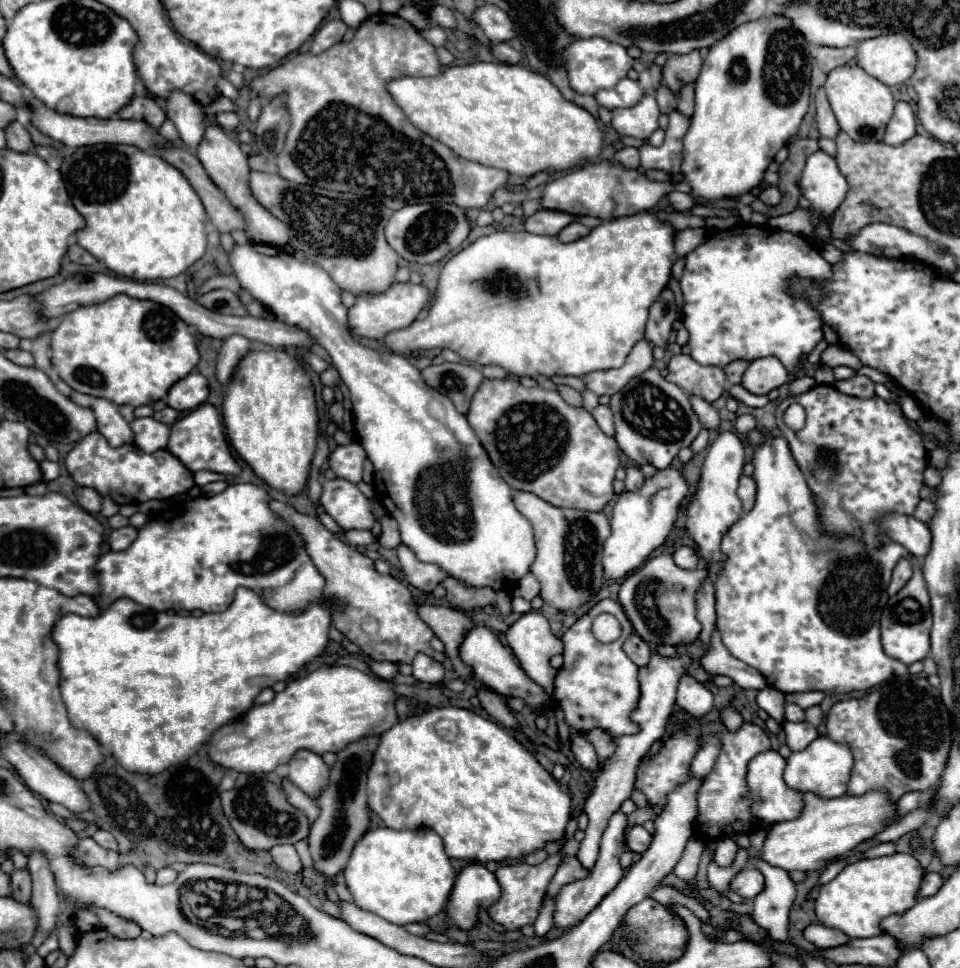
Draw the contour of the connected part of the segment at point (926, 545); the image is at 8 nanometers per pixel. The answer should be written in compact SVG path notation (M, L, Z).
M890 514L882 520L882 530L890 540L902 544L914 556L924 558L930 552L932 546L930 526L916 520L914 516Z

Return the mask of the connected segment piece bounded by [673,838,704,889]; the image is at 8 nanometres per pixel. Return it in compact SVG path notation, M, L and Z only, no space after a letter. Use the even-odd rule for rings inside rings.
M690 838L684 848L682 858L678 860L678 864L673 869L673 873L693 889L696 889L696 870L698 870L698 862L700 862L702 852L704 852L704 844L696 838Z

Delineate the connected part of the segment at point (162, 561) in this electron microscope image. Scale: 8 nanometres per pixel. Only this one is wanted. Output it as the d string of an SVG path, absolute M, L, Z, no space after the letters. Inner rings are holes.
M232 484L228 486L224 492L216 494L216 496L198 496L198 498L192 498L192 500L186 500L182 502L180 506L176 506L176 516L174 518L166 518L166 514L162 512L162 516L156 516L152 518L144 528L140 528L138 532L138 538L136 542L122 550L122 552L106 552L100 556L98 564L96 564L96 576L98 576L98 582L100 582L100 598L98 598L98 604L100 608L108 608L114 600L118 598L130 598L130 600L136 600L138 604L146 606L146 608L152 608L152 610L202 610L202 612L224 612L224 608L228 608L228 604L232 602L234 598L234 590L238 586L246 586L246 588L252 588L256 592L262 592L262 598L266 600L268 606L272 606L274 610L282 610L282 612L298 612L302 610L308 602L312 600L318 600L322 598L322 592L324 592L324 576L318 572L318 568L314 566L312 558L308 556L306 552L306 544L304 544L304 538L298 534L298 530L284 518L276 516L276 512L270 508L270 500L272 496L262 488L262 486L256 486L256 484Z

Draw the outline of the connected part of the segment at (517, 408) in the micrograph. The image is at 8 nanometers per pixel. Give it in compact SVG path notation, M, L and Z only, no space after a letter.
M484 378L466 416L492 464L514 490L532 492L560 508L590 512L612 500L614 472L620 466L616 440L600 432L588 410L570 406L556 390L526 388L514 378Z

